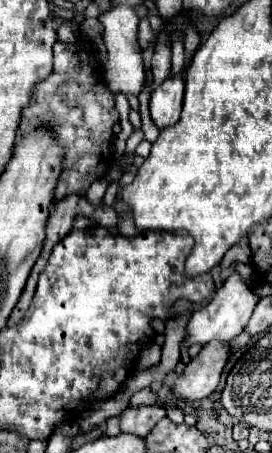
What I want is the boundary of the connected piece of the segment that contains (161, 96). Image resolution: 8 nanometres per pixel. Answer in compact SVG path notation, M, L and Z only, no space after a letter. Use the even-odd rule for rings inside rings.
M171 76L151 94L149 110L159 130L179 122L181 106L183 106L183 90L185 90L185 82L179 76Z

